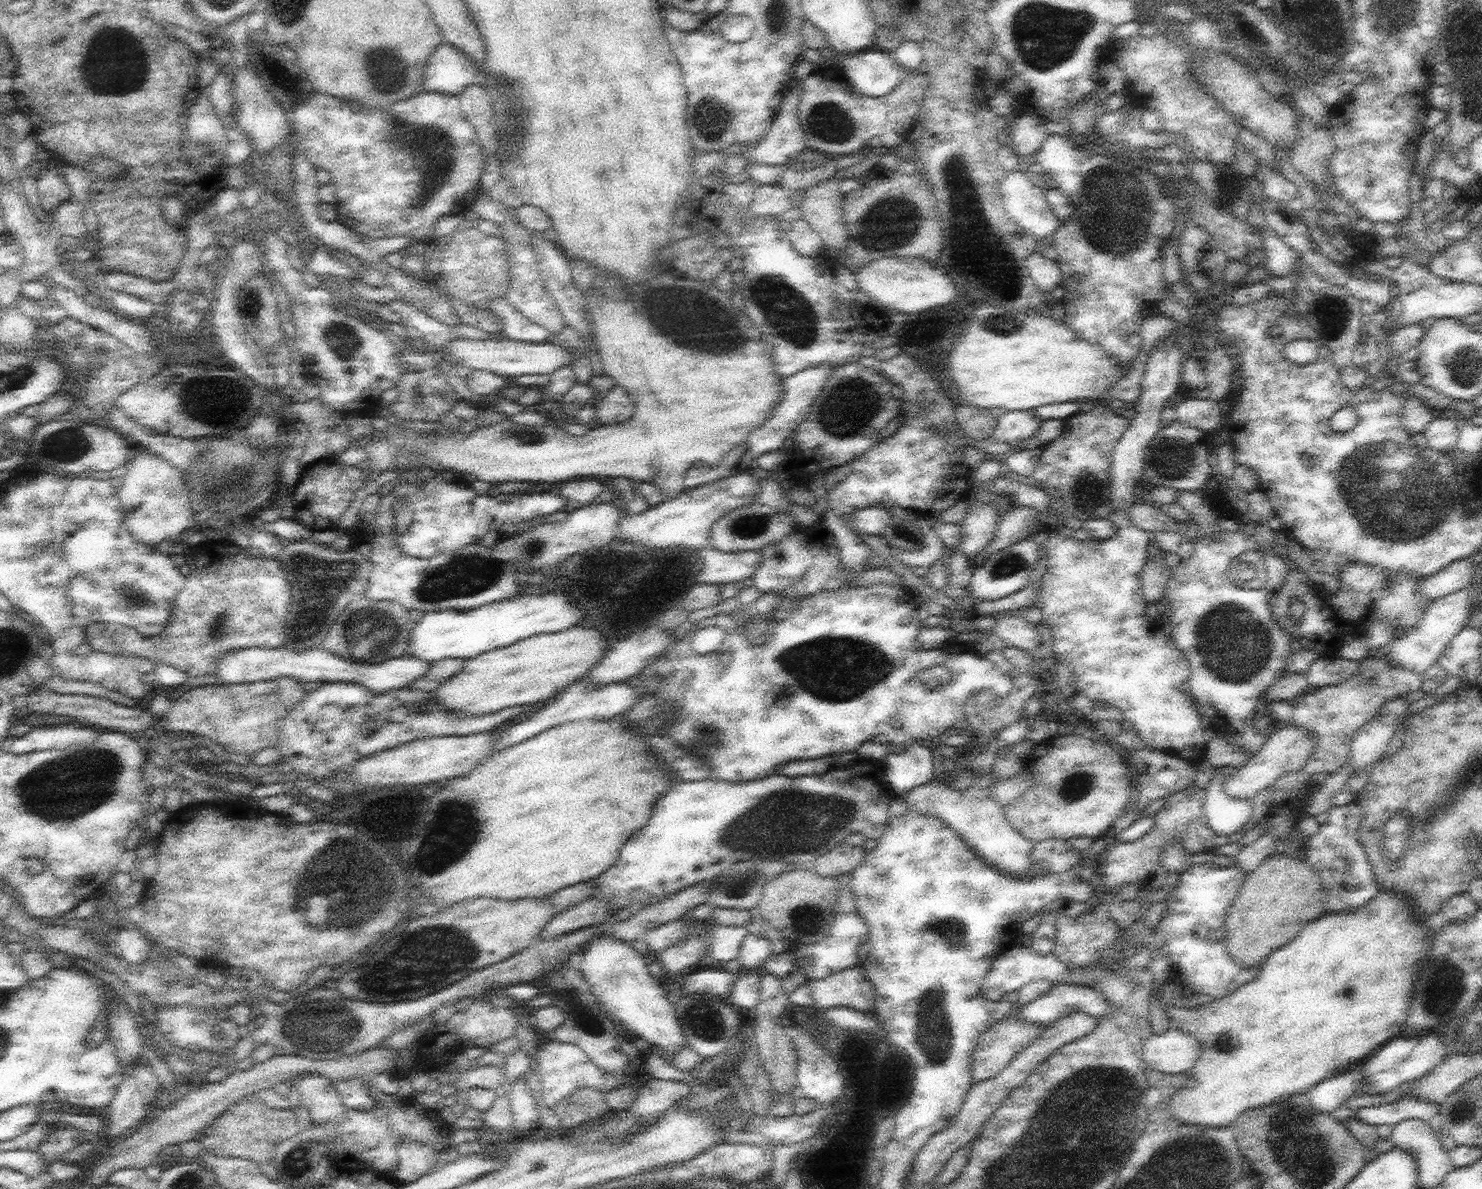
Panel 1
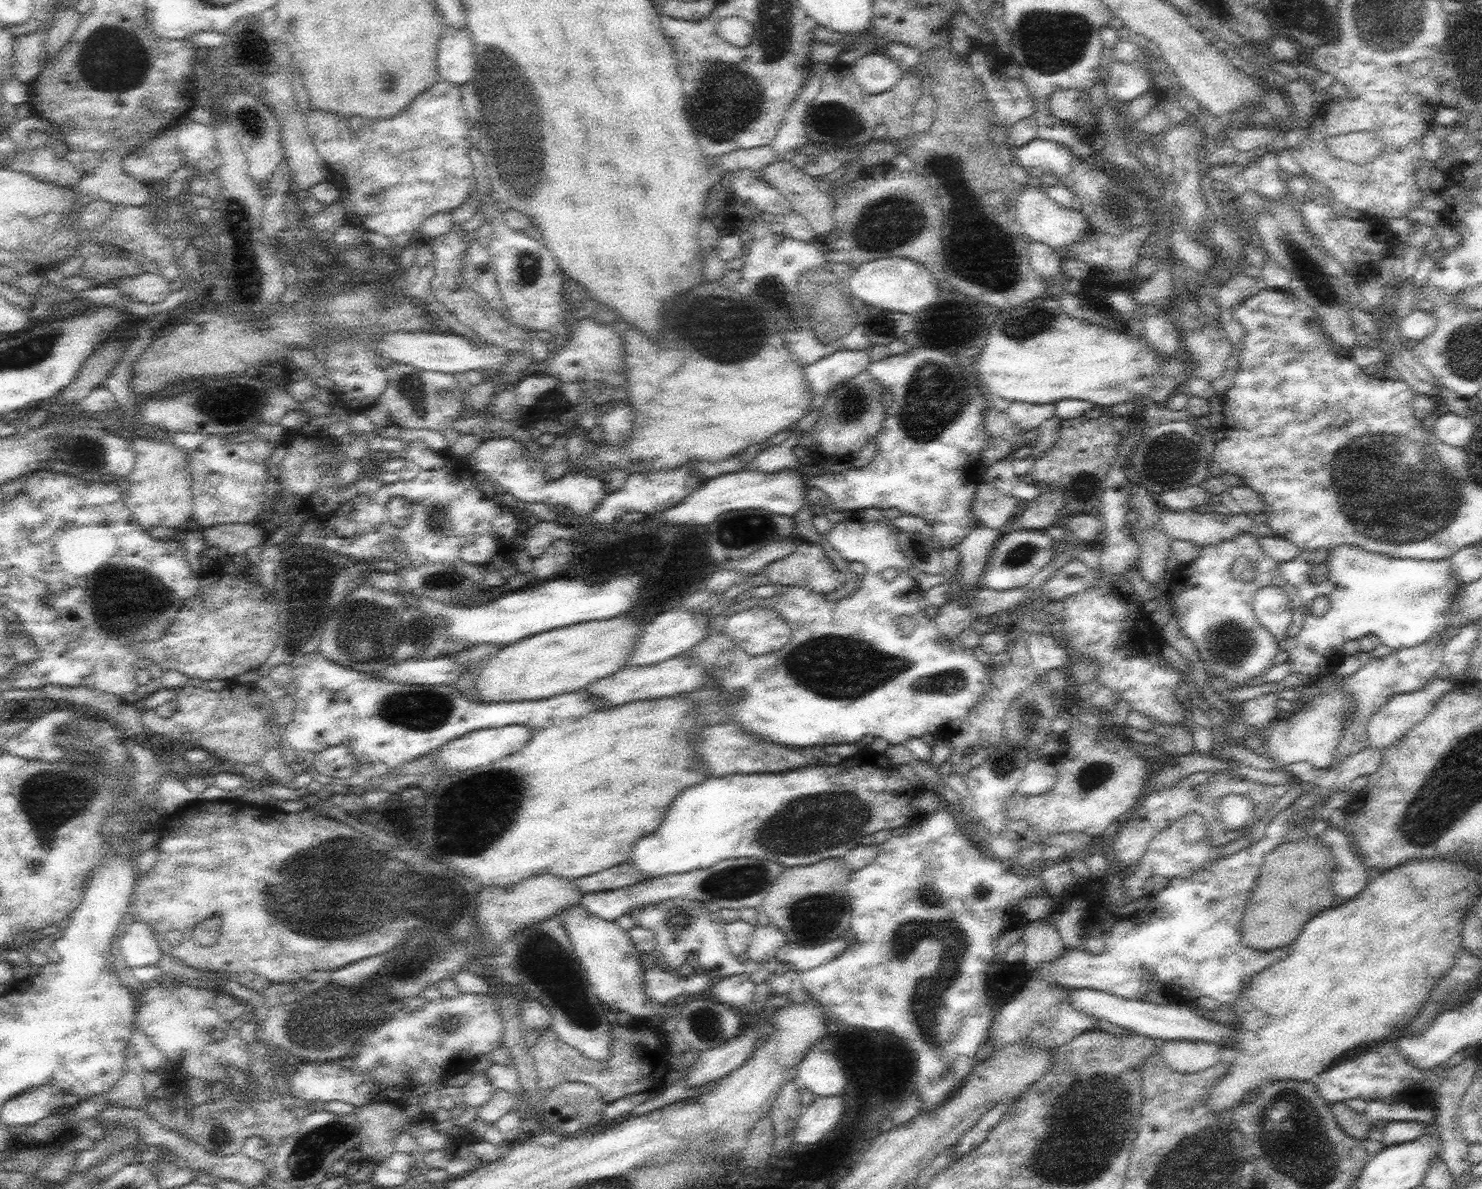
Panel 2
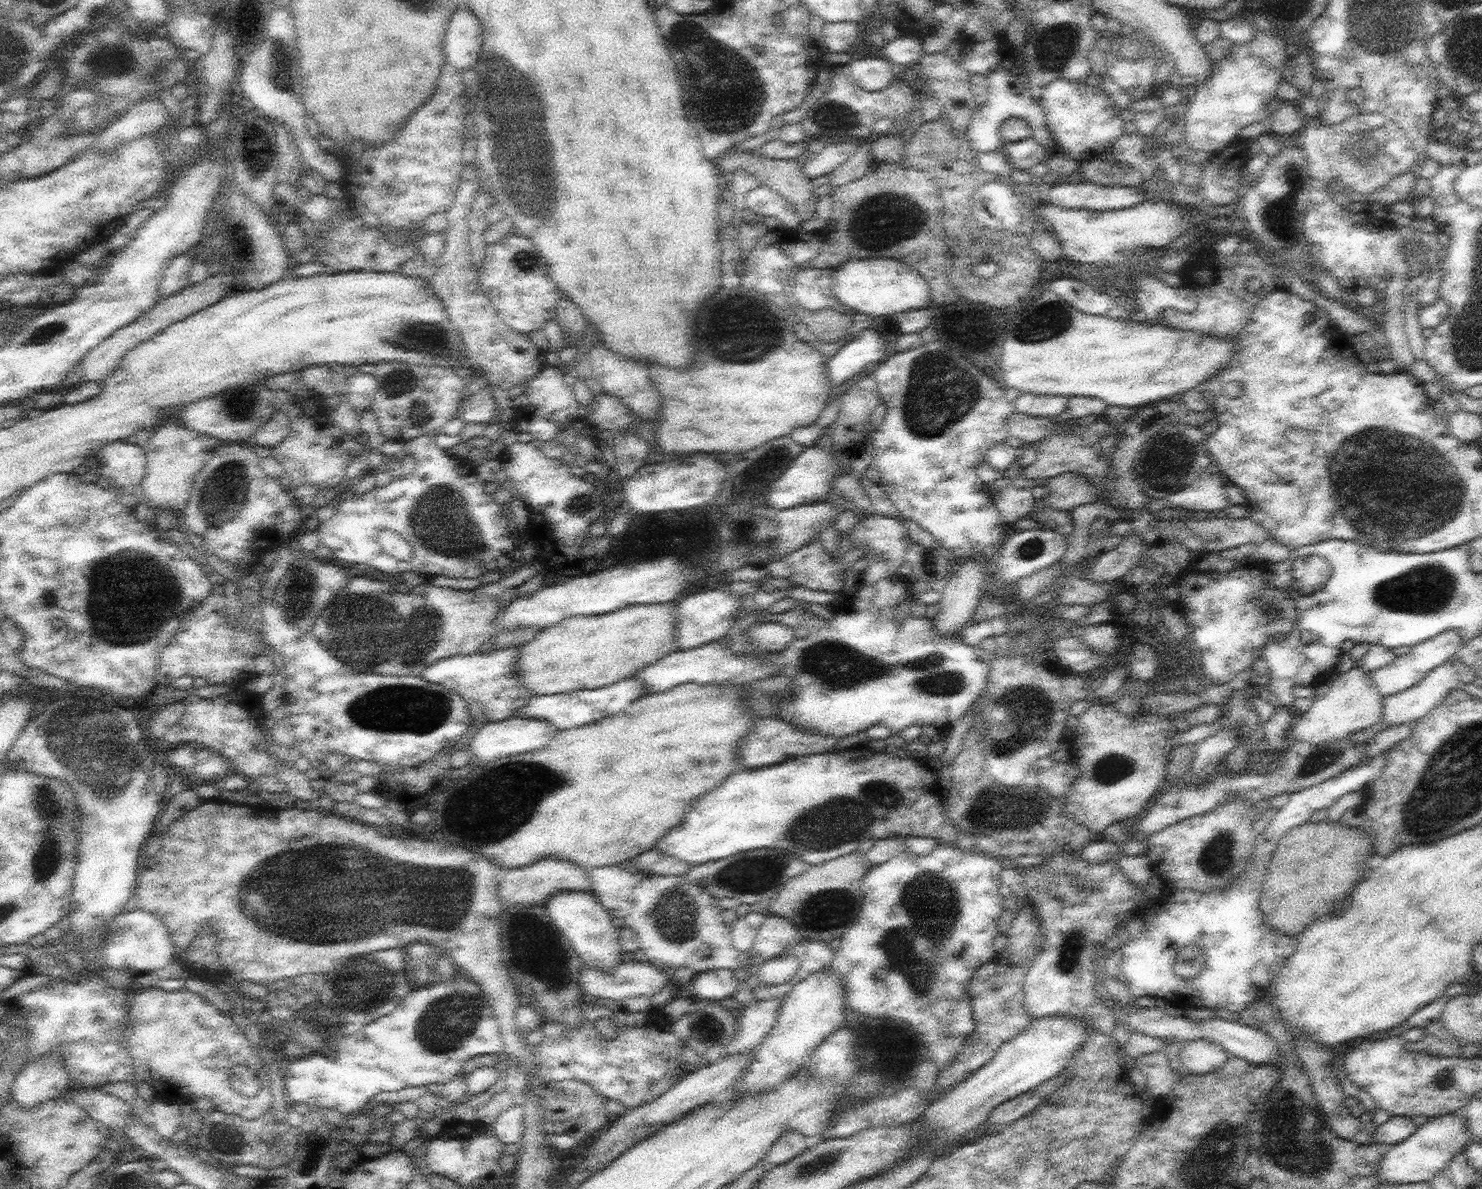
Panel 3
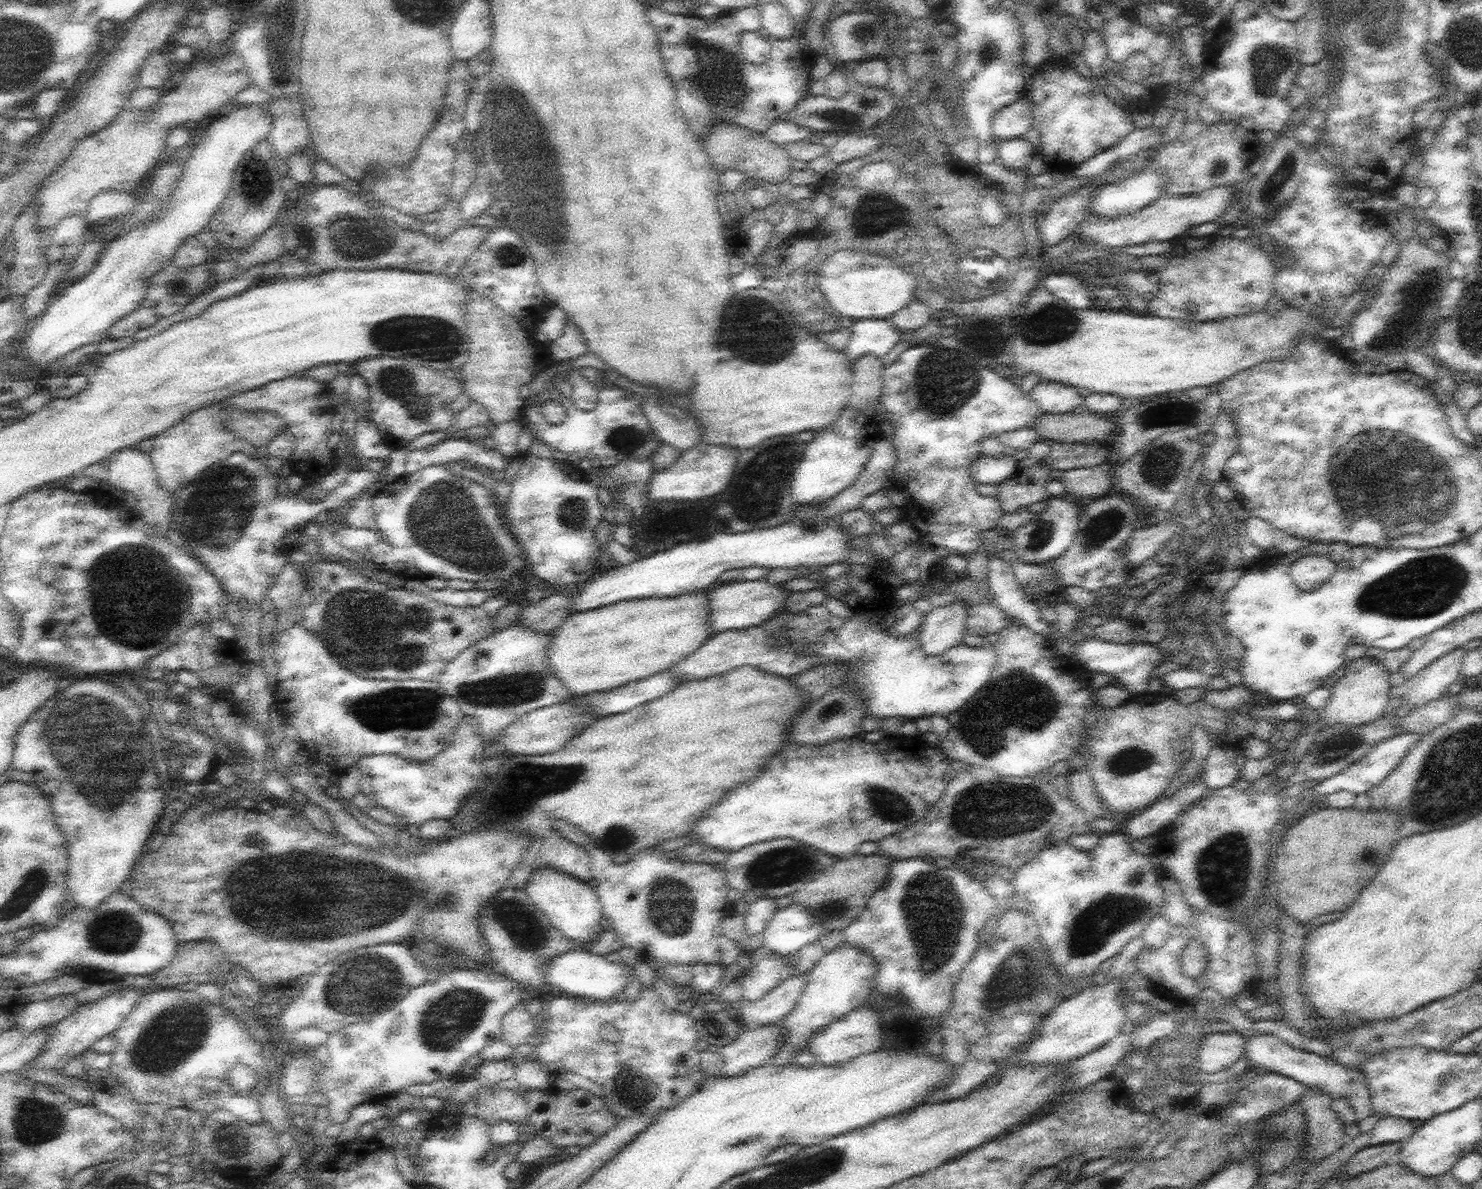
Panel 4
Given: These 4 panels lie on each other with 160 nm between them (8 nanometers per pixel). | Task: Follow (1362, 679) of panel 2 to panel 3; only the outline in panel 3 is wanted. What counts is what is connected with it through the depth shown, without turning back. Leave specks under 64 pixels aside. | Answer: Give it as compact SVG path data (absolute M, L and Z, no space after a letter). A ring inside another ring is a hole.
M1453 628L1440 634L1434 638L1429 638L1423 642L1419 642L1416 646L1412 646L1406 654L1397 656L1388 666L1383 666L1378 670L1370 673L1371 679L1376 683L1378 690L1382 696L1398 694L1403 690L1409 689L1411 686L1417 685L1428 672L1434 670L1436 666L1444 664L1447 660L1451 660L1455 652L1459 652L1463 645L1461 634Z

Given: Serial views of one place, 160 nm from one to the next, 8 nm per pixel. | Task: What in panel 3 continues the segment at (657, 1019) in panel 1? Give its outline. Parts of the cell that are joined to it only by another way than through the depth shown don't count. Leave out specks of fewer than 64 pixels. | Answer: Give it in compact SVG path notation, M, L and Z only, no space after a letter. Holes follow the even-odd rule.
M593 890L558 891L546 901L544 907L552 922L571 942L572 948L579 954L583 963L610 972L622 962L620 955L624 952L620 946L620 927L616 925L612 914L600 904Z

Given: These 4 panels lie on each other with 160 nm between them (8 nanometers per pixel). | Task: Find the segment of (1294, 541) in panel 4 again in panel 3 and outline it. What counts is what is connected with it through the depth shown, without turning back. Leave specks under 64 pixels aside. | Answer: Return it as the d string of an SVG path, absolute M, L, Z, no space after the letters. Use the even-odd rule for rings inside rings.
M1213 515L1203 520L1189 520L1186 529L1194 536L1201 538L1204 551L1220 552L1228 548L1236 548L1241 544L1253 542L1260 546L1270 538L1270 534L1252 517L1230 519L1217 518Z

